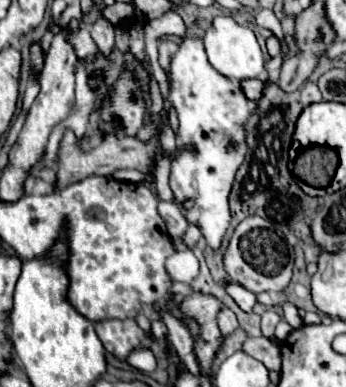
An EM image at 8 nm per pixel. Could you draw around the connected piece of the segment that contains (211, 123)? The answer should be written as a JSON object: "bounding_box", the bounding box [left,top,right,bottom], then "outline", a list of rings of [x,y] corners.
{"bounding_box":[168,38,250,250],"outline":[[[186,38],[180,44],[178,54],[172,58],[172,88],[168,100],[176,106],[178,114],[182,114],[178,138],[184,146],[196,146],[196,154],[186,148],[172,162],[170,188],[174,192],[174,202],[180,204],[186,198],[194,200],[194,208],[182,212],[188,222],[202,228],[202,236],[208,246],[216,250],[230,224],[228,194],[232,190],[238,164],[242,164],[242,156],[246,154],[244,122],[250,114],[250,102],[242,96],[236,80],[230,80],[214,70],[200,38]]]}

